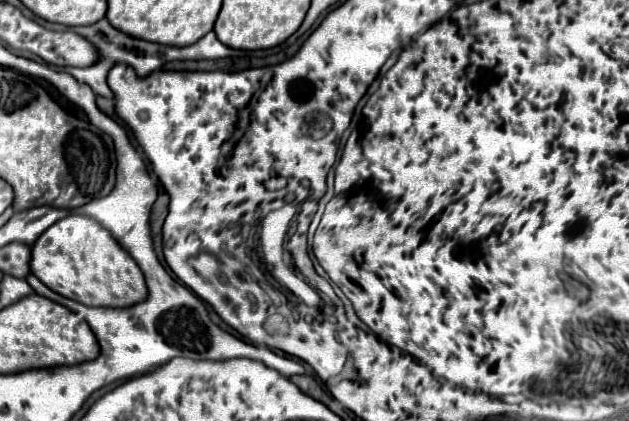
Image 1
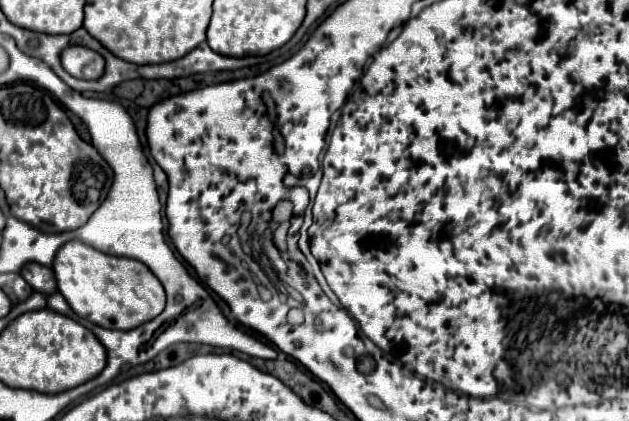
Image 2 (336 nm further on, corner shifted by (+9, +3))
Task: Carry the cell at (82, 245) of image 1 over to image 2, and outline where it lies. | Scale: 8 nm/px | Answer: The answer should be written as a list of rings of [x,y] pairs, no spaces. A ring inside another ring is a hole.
[[[69,240],[63,244],[57,250],[51,268],[55,274],[57,290],[63,294],[71,310],[97,326],[131,330],[161,314],[161,308],[165,306],[165,290],[157,276],[143,262],[109,256],[83,244],[81,240]]]

